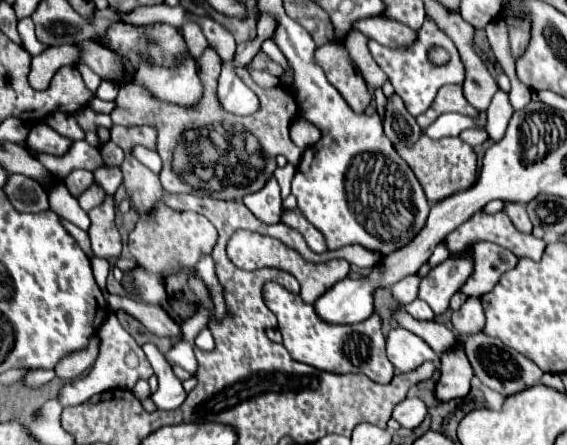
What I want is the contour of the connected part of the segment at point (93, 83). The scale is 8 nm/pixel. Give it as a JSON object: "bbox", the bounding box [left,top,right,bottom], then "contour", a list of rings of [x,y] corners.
{"bbox":[77,64,102,93],"contour":[[[81,64],[77,65],[77,69],[81,73],[81,76],[83,77],[83,81],[84,81],[86,87],[91,92],[95,93],[95,91],[98,89],[102,79],[94,72],[85,72],[85,68]]]}

